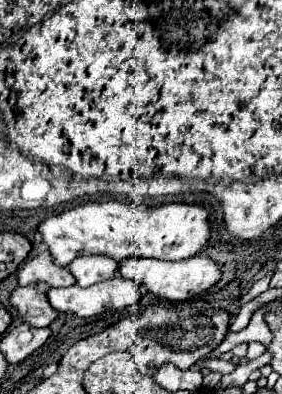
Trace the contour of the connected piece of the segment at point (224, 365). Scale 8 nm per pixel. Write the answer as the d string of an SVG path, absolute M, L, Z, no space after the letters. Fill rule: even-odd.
M219 358L217 359L201 359L199 360L196 364L196 367L200 367L200 368L211 368L211 370L227 370L227 372L229 372L229 370L233 370L233 368L235 368L235 362L230 361L225 361L225 360L221 360Z

